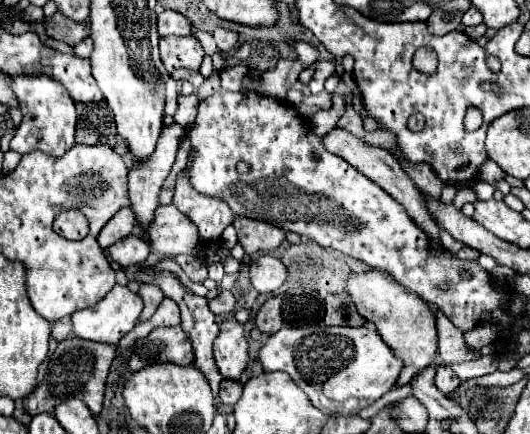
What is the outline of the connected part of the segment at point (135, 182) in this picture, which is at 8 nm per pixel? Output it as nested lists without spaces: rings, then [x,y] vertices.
[[[179,124],[165,126],[163,132],[161,132],[161,140],[157,142],[157,152],[153,152],[153,156],[149,158],[149,164],[145,164],[145,168],[131,168],[131,172],[129,172],[129,200],[131,200],[131,208],[135,212],[137,224],[139,224],[141,232],[143,232],[143,238],[145,238],[147,226],[153,222],[155,210],[159,206],[159,192],[161,192],[161,186],[163,186],[167,174],[171,172],[171,166],[175,162],[175,154],[177,154],[179,140],[181,140],[183,132],[185,130]]]

